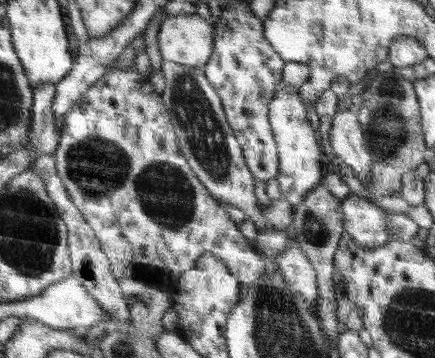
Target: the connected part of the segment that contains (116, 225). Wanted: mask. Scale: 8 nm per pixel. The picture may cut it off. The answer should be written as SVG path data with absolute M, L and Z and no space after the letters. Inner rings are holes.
M136 69L128 71L115 71L111 74L103 75L84 95L79 104L76 104L70 112L64 116L64 125L61 129L60 143L53 155L57 159L57 173L61 176L61 180L65 183L69 196L72 198L74 205L78 207L78 211L85 217L86 222L93 228L94 234L100 241L101 249L106 253L109 262L112 265L114 277L119 278L135 278L136 280L150 284L158 280L160 274L160 282L164 280L164 274L170 274L170 282L180 276L183 272L188 272L196 266L196 260L204 254L204 252L212 252L214 256L218 256L227 266L230 274L238 278L241 288L246 290L248 285L254 285L262 279L262 275L266 273L268 263L258 254L254 252L254 248L248 242L247 238L238 230L236 222L232 221L230 214L224 210L222 204L215 200L203 184L198 180L194 171L190 168L186 157L180 152L179 142L174 131L174 126L170 121L170 116L163 99L155 90L149 87L149 81L141 76Z

